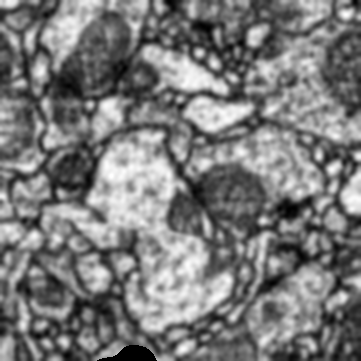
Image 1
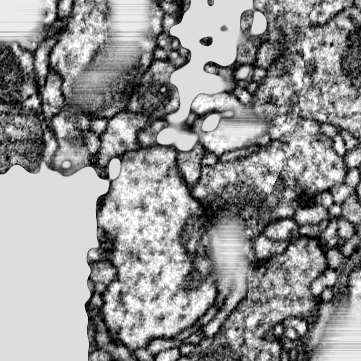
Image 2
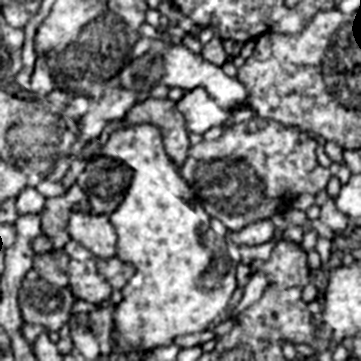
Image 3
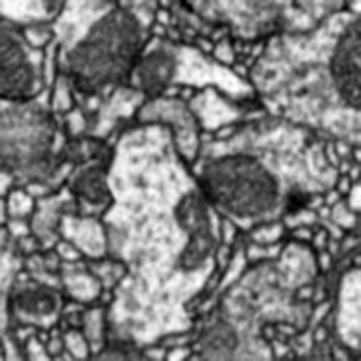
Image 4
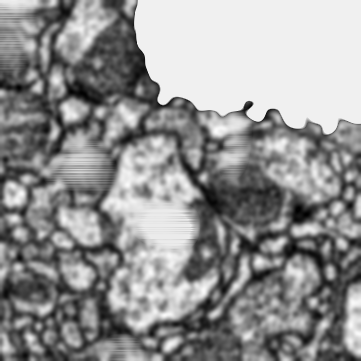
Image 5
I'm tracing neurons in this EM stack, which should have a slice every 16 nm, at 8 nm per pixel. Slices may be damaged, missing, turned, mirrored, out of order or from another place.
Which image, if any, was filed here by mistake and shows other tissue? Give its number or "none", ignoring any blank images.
none

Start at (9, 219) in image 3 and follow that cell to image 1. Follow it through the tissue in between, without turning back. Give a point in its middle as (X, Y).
(7, 210)

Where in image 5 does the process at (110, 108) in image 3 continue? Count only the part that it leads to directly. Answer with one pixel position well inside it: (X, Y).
(124, 121)

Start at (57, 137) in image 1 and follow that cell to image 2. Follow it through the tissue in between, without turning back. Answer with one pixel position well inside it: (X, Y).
(78, 144)

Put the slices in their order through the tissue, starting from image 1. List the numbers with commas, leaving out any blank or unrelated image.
1, 2, 5, 4, 3

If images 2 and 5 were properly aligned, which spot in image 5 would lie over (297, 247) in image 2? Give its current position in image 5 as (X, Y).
(293, 262)

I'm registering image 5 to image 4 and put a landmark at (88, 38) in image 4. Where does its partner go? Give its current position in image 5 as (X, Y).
(93, 48)

